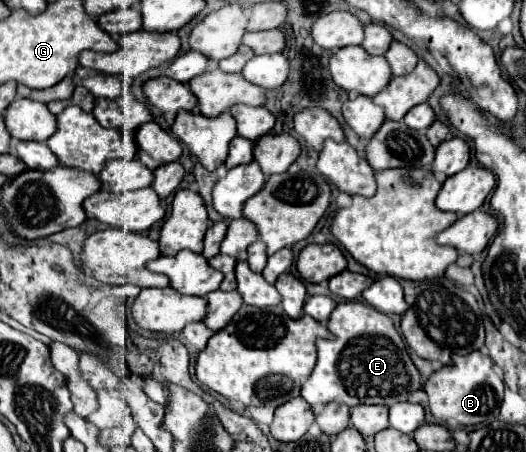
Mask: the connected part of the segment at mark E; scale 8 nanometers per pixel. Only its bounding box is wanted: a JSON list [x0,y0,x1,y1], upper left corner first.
[300,301,421,408]

